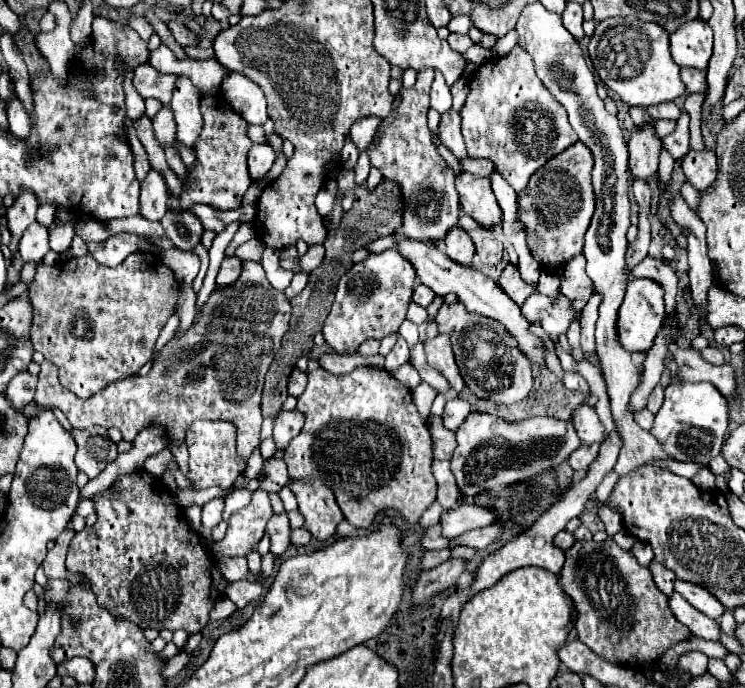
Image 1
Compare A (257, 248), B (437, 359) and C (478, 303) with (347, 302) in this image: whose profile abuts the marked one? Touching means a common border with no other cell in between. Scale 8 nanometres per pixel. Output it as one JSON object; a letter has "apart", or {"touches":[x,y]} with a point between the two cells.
{"A":"apart","B":"apart","C":{"touches":[410,262]}}

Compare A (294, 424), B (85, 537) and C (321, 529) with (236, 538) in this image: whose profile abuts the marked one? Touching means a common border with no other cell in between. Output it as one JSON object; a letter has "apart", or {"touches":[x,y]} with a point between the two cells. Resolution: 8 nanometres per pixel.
{"A":"apart","B":{"touches":[213,553]},"C":"apart"}

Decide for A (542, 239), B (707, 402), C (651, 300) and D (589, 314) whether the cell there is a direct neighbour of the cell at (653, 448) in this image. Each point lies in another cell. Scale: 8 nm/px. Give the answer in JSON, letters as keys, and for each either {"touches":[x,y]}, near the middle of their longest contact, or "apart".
{"A":{"touches":[593,190]},"B":{"touches":[663,445]},"C":{"touches":[617,319]},"D":{"touches":[597,318]}}

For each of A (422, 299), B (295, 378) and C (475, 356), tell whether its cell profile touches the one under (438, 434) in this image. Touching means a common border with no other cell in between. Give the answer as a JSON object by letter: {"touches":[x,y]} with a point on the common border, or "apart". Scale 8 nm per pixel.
{"A":"apart","B":"apart","C":"apart"}

